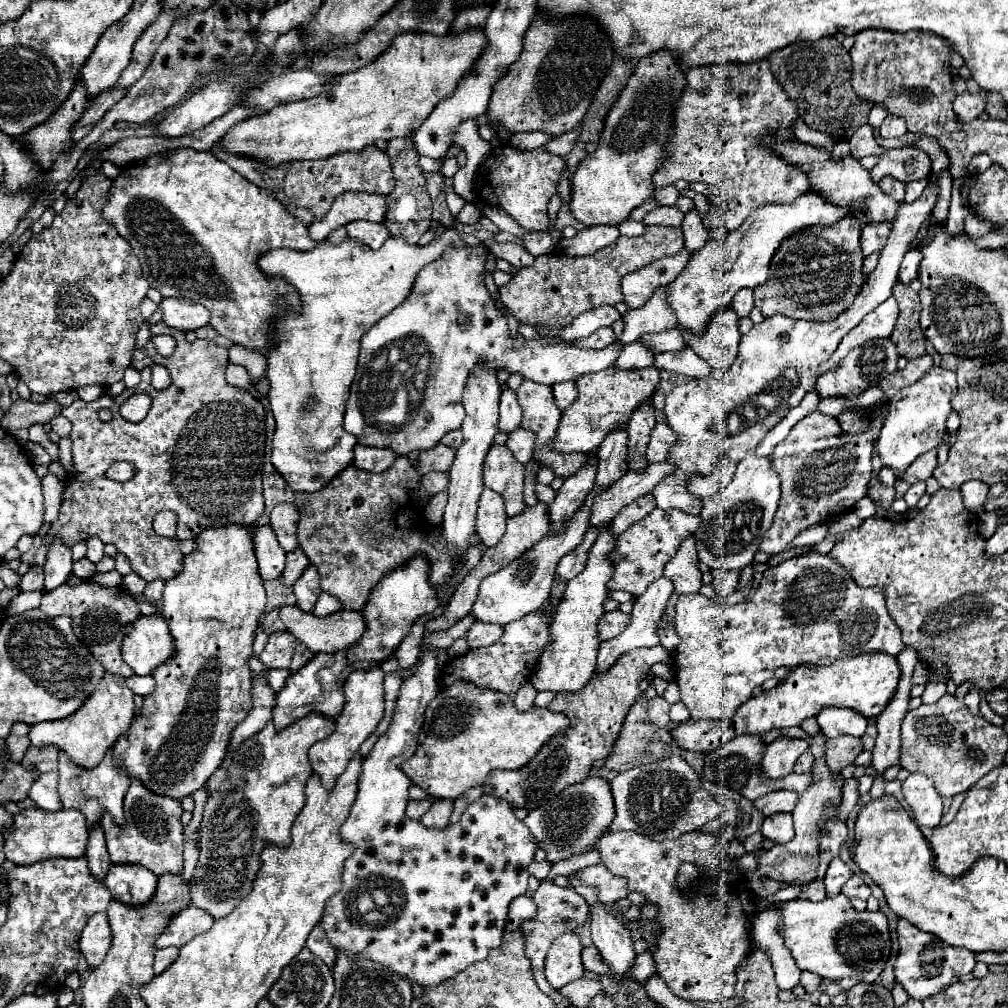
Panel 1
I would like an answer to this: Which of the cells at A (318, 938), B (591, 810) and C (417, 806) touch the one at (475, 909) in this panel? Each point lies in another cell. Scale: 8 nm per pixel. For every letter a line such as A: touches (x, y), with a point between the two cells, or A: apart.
A: touches (326, 938)
B: touches (531, 833)
C: touches (406, 812)

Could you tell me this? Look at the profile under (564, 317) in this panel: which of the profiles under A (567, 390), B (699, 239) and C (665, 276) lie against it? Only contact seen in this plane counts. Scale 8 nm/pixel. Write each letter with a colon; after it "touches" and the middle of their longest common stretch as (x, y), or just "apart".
A: apart
B: touches (682, 235)
C: touches (644, 267)

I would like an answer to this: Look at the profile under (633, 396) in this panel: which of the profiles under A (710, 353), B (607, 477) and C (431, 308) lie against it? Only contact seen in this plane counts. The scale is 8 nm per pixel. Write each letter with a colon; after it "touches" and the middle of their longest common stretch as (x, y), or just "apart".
A: apart
B: touches (608, 434)
C: touches (592, 372)

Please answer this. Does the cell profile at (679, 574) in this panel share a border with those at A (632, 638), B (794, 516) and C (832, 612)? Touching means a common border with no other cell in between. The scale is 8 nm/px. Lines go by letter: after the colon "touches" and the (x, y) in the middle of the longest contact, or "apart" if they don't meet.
A: touches (672, 583)
B: apart
C: touches (688, 593)

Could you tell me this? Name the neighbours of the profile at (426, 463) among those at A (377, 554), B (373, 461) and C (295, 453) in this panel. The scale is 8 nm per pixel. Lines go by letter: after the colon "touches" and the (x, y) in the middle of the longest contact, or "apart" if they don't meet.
A: touches (417, 472)
B: apart
C: apart

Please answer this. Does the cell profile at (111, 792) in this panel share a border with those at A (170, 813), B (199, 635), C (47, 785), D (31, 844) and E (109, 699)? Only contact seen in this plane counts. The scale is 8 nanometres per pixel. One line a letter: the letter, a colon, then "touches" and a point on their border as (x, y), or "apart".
A: touches (122, 809)
B: touches (119, 768)
C: touches (58, 790)
D: touches (81, 814)
E: touches (80, 766)

